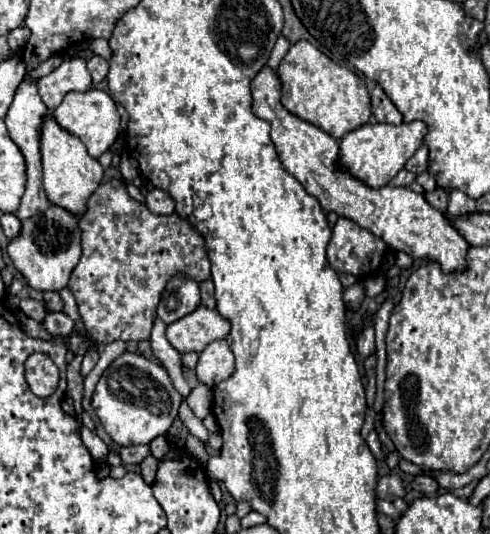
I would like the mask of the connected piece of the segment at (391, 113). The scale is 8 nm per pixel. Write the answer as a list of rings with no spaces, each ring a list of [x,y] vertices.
[[[376,86],[370,92],[370,98],[372,98],[372,112],[378,122],[402,124],[402,114],[398,112],[398,108],[392,104],[392,100],[386,96],[386,92],[380,86]]]

